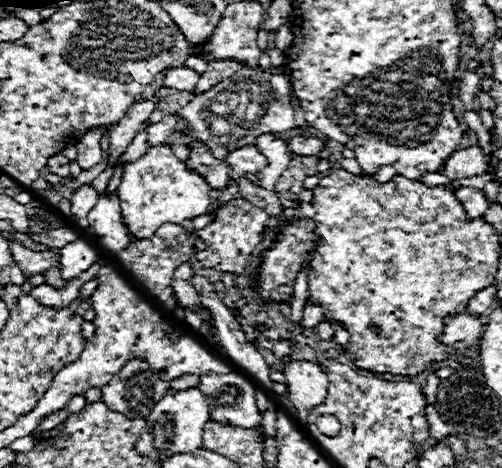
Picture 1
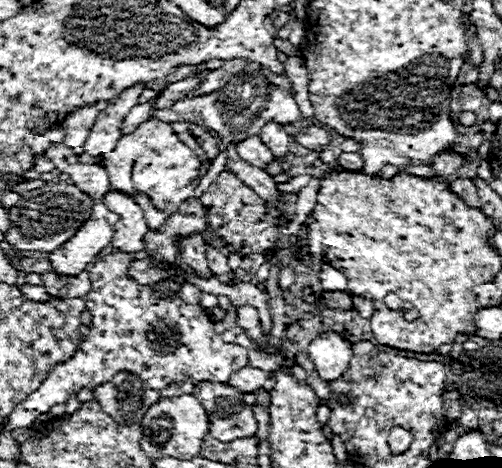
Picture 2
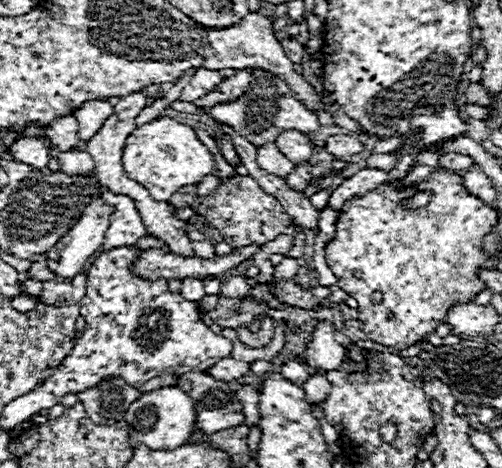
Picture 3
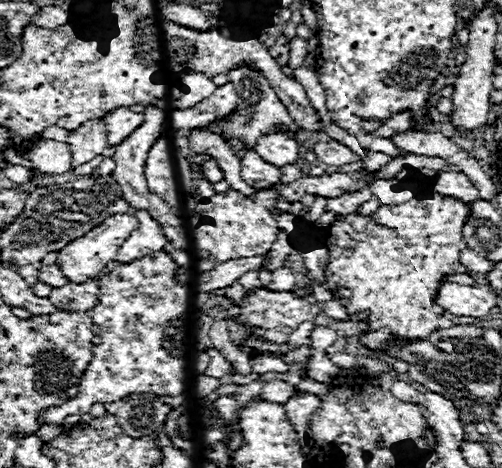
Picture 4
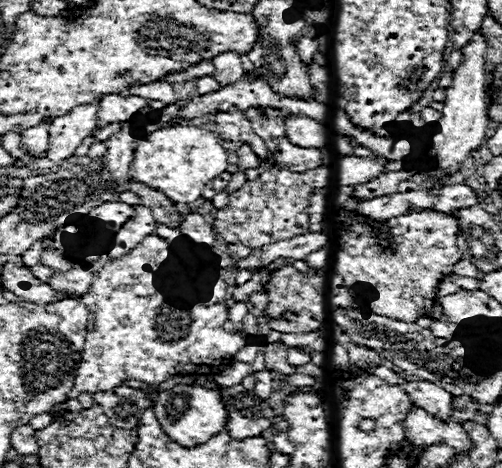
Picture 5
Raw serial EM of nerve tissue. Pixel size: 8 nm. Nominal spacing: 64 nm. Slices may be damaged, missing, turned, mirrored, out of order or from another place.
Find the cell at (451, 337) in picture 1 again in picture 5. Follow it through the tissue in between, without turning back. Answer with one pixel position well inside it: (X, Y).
(469, 308)

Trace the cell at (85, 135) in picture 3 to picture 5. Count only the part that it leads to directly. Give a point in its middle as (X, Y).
(113, 109)

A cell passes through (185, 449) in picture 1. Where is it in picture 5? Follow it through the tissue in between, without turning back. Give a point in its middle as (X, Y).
(192, 415)

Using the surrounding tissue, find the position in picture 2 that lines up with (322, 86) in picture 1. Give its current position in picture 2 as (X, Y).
(329, 83)

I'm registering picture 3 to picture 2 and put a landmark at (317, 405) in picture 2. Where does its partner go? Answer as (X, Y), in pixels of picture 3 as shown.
(309, 397)

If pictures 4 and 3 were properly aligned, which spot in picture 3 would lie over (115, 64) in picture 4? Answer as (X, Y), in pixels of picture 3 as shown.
(88, 52)

